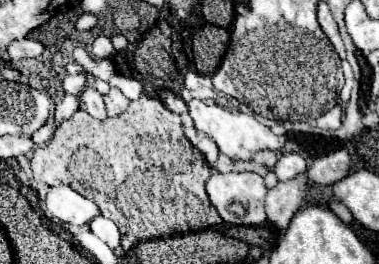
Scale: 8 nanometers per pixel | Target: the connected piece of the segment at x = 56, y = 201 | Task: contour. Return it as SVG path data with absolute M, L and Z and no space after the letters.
M52 186L46 194L46 206L54 218L70 226L88 224L92 218L100 214L94 202L80 196L70 186Z

